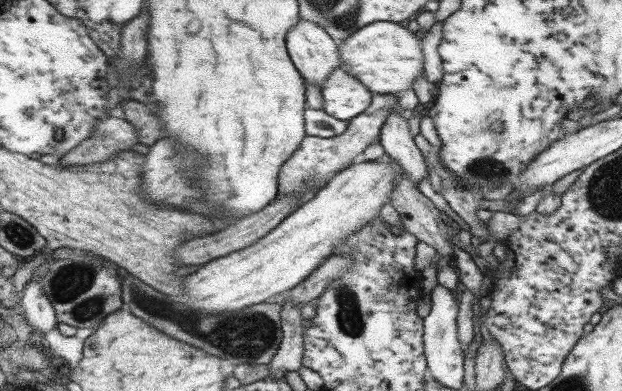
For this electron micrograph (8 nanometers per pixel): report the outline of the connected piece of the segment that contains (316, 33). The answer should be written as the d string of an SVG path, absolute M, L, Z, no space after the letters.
M303 18L292 28L292 34L288 34L287 50L292 50L292 62L296 62L295 66L300 66L300 74L304 75L308 83L321 88L323 81L328 80L332 72L342 66L342 56L338 49L339 42L327 33L326 28Z

